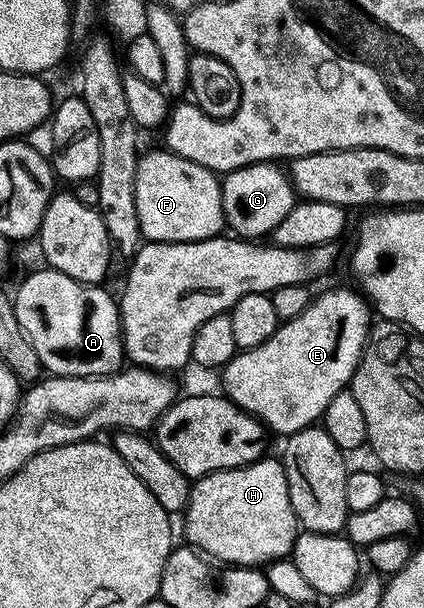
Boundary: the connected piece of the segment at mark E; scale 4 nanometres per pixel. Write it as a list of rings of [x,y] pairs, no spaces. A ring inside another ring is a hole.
[[[340,288],[337,292],[326,293],[325,296],[317,295],[311,306],[297,320],[289,320],[281,326],[274,338],[270,338],[270,342],[241,351],[222,372],[225,388],[223,391],[227,399],[237,404],[242,411],[255,416],[269,433],[277,432],[281,438],[319,425],[330,402],[334,402],[334,398],[338,398],[338,394],[342,394],[351,385],[368,346],[369,333],[373,329],[373,309],[369,301],[359,291],[356,292]]]

